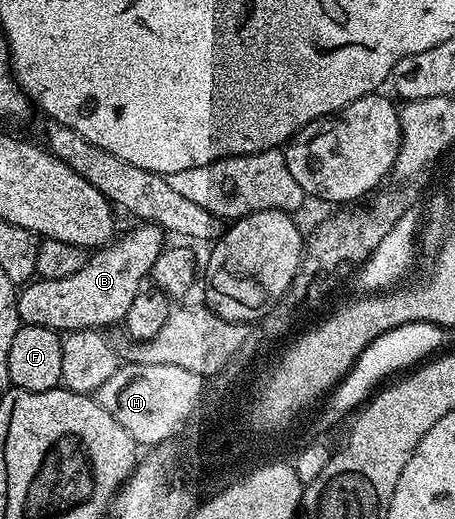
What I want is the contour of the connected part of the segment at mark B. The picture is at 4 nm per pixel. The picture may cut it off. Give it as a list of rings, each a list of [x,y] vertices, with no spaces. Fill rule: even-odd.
[[[137,224],[134,230],[114,237],[108,246],[94,249],[72,276],[63,280],[36,280],[22,285],[17,295],[17,311],[26,326],[46,326],[58,332],[71,330],[92,330],[106,328],[115,322],[124,323],[127,308],[135,301],[135,296],[146,285],[153,273],[155,260],[167,242],[163,240],[160,227],[150,224]]]

